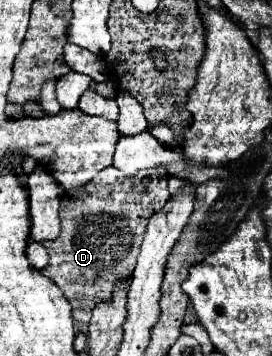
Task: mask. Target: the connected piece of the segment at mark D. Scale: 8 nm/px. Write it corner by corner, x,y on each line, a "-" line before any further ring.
111,165
98,172
98,174
89,181
90,183
86,183
85,185
82,185
82,187
71,189
64,193
62,203
60,203
62,231
60,231
58,239
54,239
54,241
44,241
44,243
42,243
42,245
46,247
46,251
48,251
48,255
50,255
50,265
42,271
42,275
46,275
48,279
52,279
52,281
60,287
60,291
64,293
64,297
70,301
70,305
72,305
72,309
74,309
74,319
76,319
76,321
80,321
80,323
88,323
90,317
92,317
92,309
96,307
96,303
102,303
104,299
112,299
112,291
114,291
116,283
118,283
120,279
128,279
128,277
132,275
132,271
134,271
134,267
136,267
136,257
138,257
138,251
140,251
140,243
142,243
142,237
144,237
144,231
146,231
146,223
148,223
148,219
150,219
156,211
160,211
160,209
164,207
164,203
170,199
170,197
138,197
140,191
118,191
118,185
122,187
122,183
124,183
126,179
148,179
148,181
156,181
158,177
162,177
162,179
167,178
168,184
167,171
163,167
142,170
137,172
136,175
124,175
124,173
118,169
114,169

